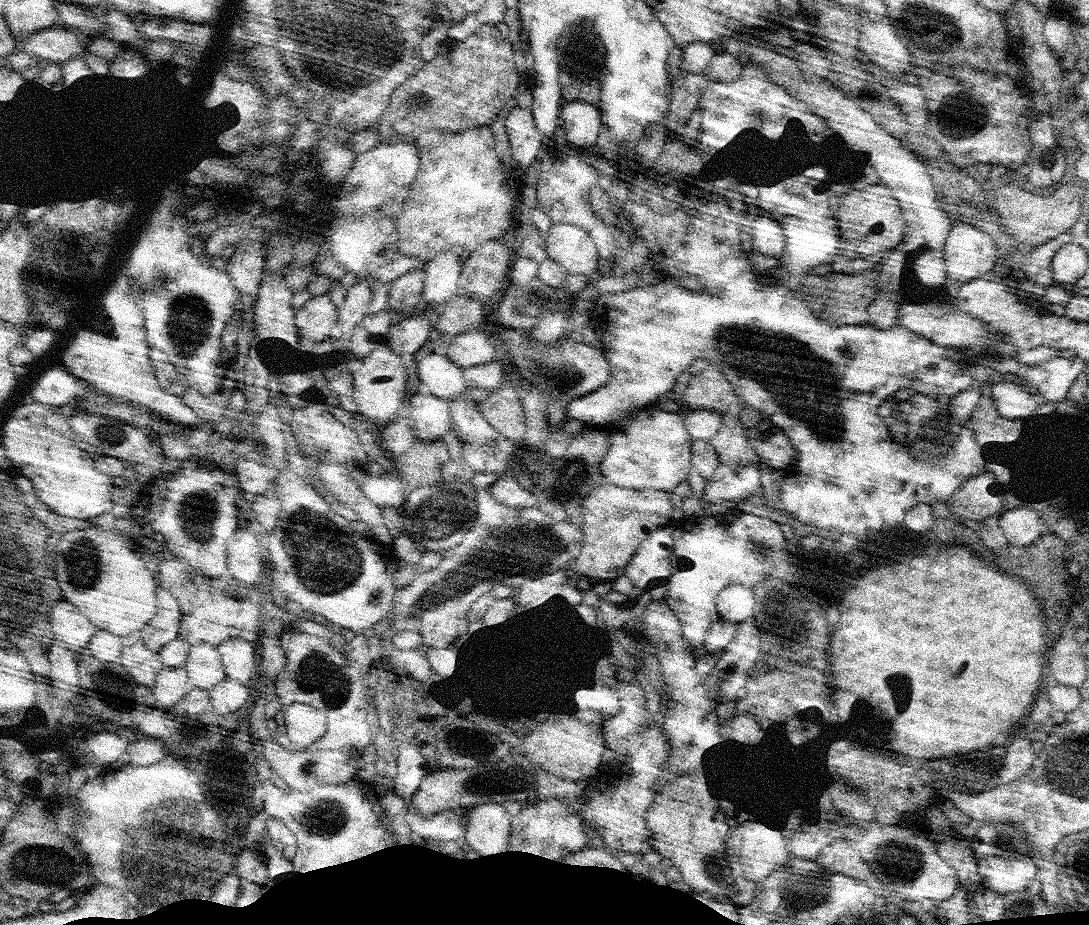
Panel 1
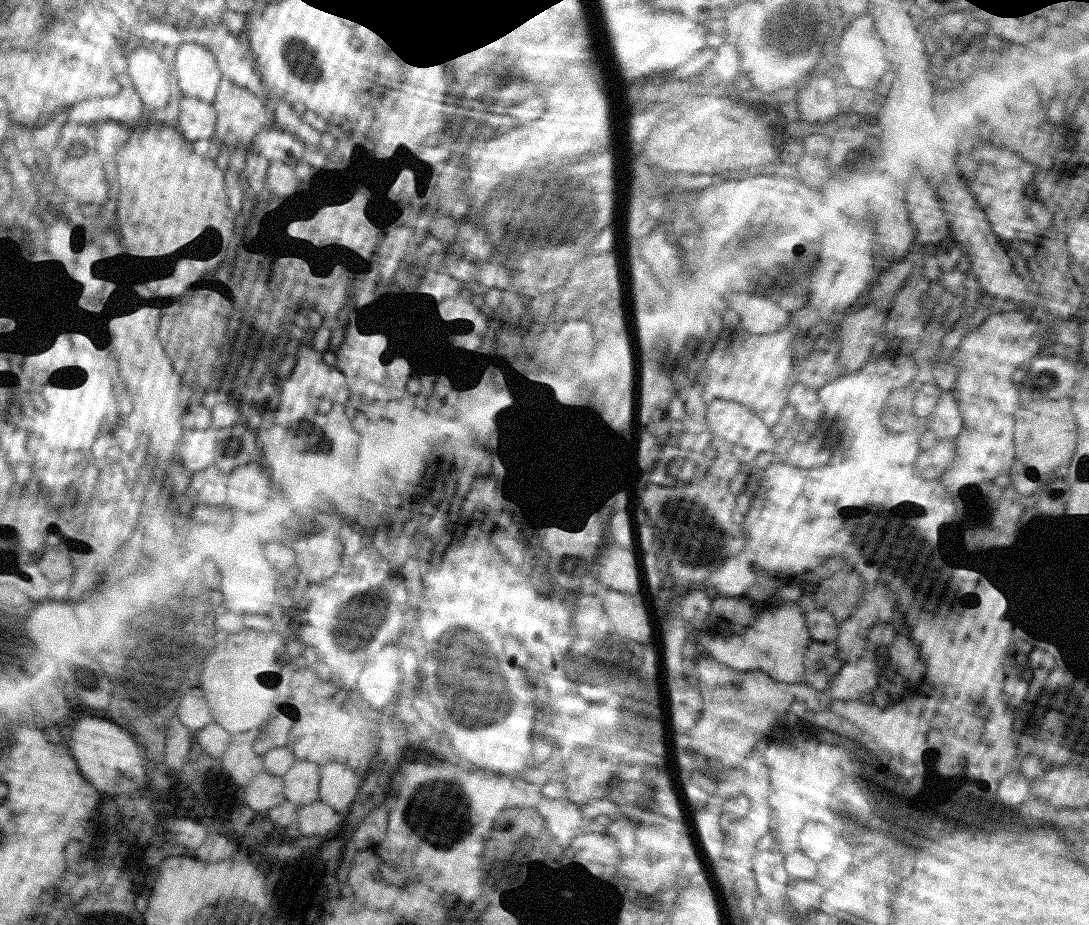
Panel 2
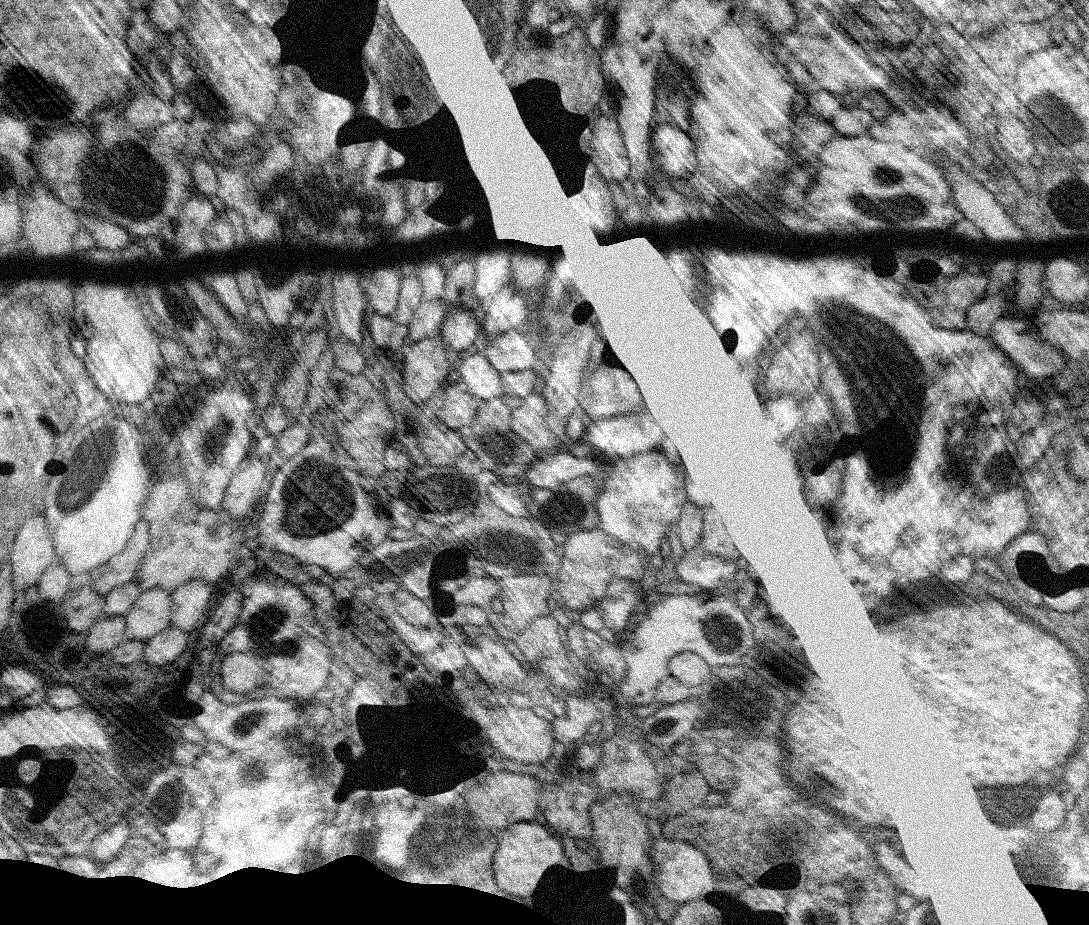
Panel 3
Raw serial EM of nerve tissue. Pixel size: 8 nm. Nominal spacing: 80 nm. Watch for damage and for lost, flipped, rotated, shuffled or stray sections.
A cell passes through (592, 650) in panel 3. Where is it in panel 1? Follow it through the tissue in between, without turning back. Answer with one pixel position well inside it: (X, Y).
(690, 721)

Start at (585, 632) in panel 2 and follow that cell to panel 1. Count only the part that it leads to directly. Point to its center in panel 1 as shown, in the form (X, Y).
(420, 469)

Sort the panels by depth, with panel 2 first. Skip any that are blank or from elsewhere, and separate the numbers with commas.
2, 1, 3

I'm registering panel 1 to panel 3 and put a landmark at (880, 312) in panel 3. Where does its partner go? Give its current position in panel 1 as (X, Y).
(781, 326)

